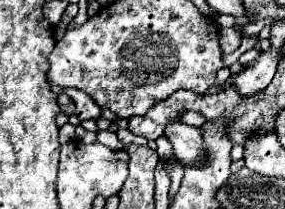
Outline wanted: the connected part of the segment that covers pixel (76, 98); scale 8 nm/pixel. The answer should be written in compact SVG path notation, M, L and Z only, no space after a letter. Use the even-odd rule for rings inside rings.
M67 88L65 94L73 98L73 102L75 102L75 116L79 120L99 118L99 106L95 104L93 98L89 98L87 94L83 94L81 90L75 90L75 88Z

